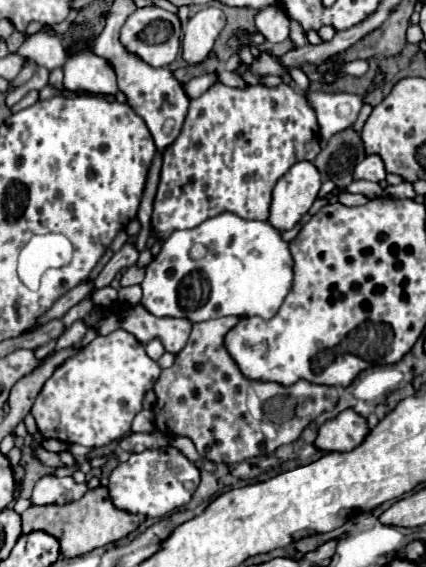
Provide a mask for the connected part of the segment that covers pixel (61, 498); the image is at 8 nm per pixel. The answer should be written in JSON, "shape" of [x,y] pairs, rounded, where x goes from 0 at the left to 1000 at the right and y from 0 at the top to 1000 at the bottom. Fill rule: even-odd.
{"shape":[[[101,840],[82,861],[73,885],[77,889],[157,889],[171,882],[185,882],[204,868],[204,854],[181,854],[171,840]]]}

